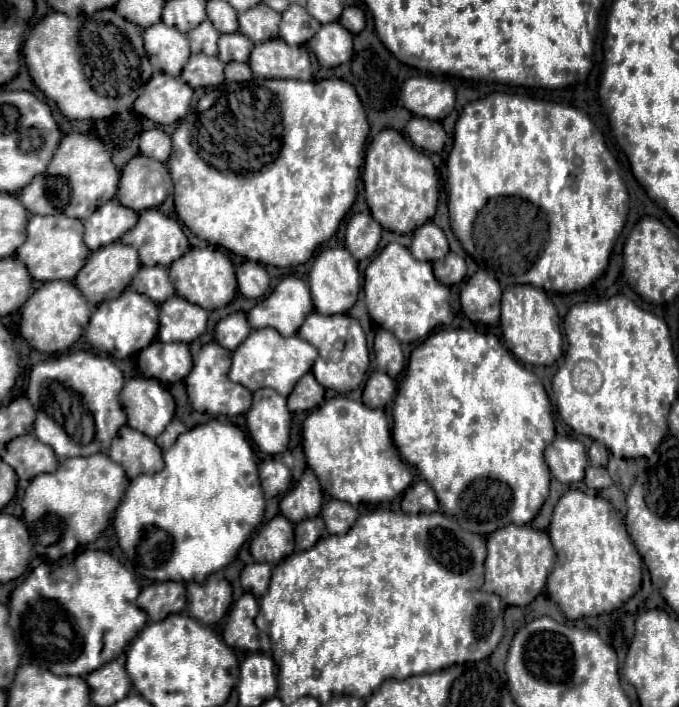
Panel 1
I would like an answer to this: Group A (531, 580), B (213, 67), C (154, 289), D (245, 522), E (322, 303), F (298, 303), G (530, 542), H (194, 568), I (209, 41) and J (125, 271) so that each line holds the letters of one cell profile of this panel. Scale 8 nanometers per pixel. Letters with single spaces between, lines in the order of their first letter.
A G
B
C
D H
E
F
I
J

